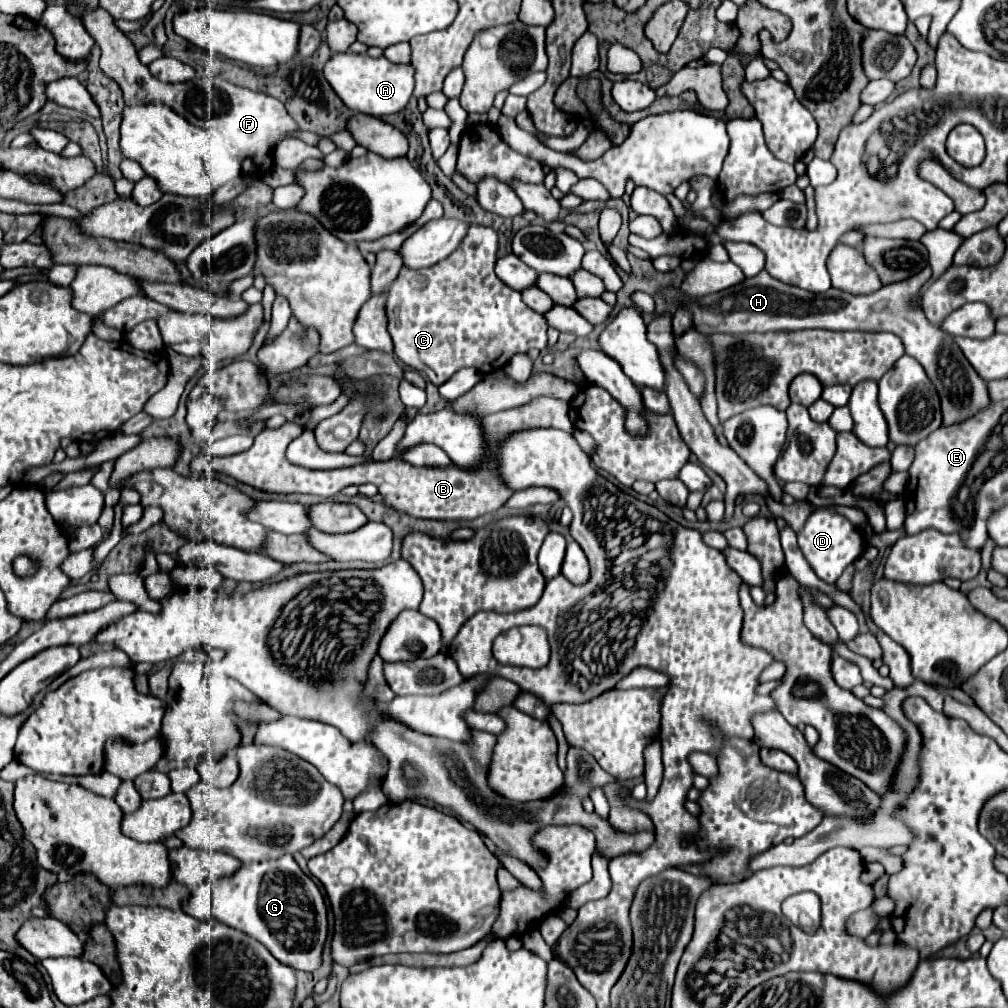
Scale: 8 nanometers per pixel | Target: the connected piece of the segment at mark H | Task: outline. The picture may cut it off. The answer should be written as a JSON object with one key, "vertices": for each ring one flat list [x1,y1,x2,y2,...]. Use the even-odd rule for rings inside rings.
{"vertices":[[761,270,757,276,743,280,741,284,735,284,733,288,709,294,705,298,699,298,697,304,693,304,693,324,701,332,793,332,793,330,805,330,805,328,827,328,827,330,863,330,863,332,893,332,903,340,905,354,913,356,919,364,923,364,927,376,933,380,939,398,941,398,941,410,943,410,943,424,957,424,961,420,967,420,969,416,977,414,981,408,985,408,991,400,987,394,987,382,977,376,973,366,963,360,961,348,955,344,955,338,947,334,945,330,931,324,921,306,917,304,917,294,921,286,931,278,931,272,919,272,917,276,909,276,909,280,901,280,897,284,887,284,881,290,867,294,867,296,853,296,835,288,829,288,823,294,805,292,801,288,783,284,779,280,773,280,765,270]]}

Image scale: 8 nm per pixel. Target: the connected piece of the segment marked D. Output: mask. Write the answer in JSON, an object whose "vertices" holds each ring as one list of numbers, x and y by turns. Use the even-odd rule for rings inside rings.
{"vertices":[[817,508,809,516,807,524,803,526,803,530,799,532,797,538,799,538,799,548,805,556,805,560,811,564,813,572,827,584,835,584,837,578,843,574,843,570,853,560,857,560,865,548,861,530,857,528,857,534,855,534,855,526,833,508]]}

